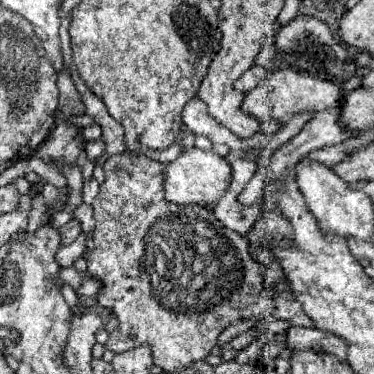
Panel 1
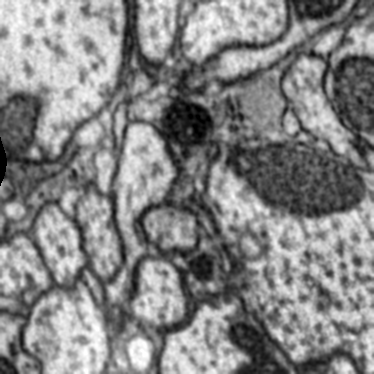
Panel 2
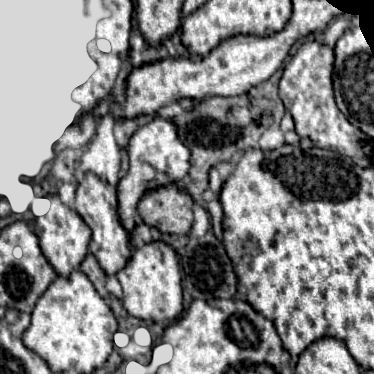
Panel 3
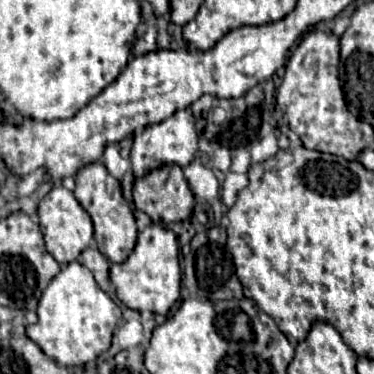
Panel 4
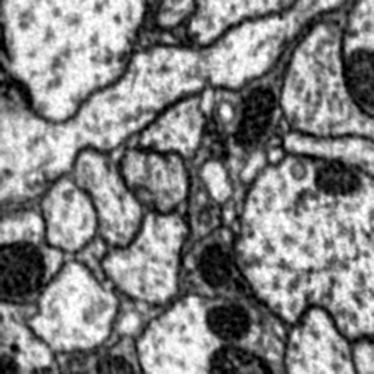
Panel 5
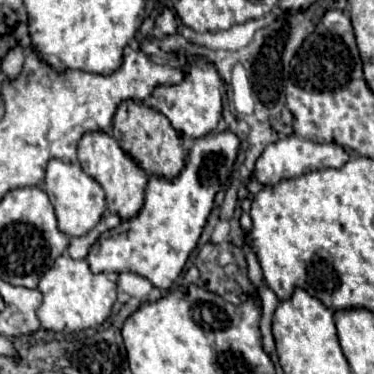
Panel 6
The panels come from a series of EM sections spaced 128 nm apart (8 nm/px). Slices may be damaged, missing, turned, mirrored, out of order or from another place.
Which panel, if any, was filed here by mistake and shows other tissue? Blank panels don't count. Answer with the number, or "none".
1

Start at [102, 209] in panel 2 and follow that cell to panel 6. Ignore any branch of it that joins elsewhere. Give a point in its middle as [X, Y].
[100, 155]

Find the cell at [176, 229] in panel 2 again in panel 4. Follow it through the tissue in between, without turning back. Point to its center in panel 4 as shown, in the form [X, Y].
[164, 194]

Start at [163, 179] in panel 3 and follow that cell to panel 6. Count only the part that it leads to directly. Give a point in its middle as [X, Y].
[194, 107]

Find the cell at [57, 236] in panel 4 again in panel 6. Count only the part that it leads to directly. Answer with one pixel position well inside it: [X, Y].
[79, 200]

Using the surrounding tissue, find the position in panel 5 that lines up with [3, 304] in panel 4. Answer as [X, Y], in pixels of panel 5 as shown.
[3, 304]

